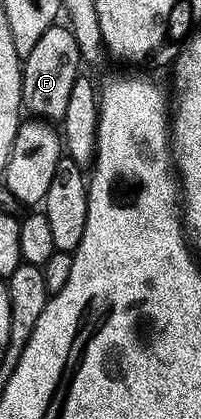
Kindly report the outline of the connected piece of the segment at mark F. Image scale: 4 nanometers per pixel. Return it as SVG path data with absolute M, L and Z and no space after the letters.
M55 23L43 31L43 35L39 35L39 43L35 43L31 55L23 59L21 67L21 104L24 112L50 123L64 122L67 99L71 99L71 87L75 87L82 72L81 65L83 58L72 29Z

